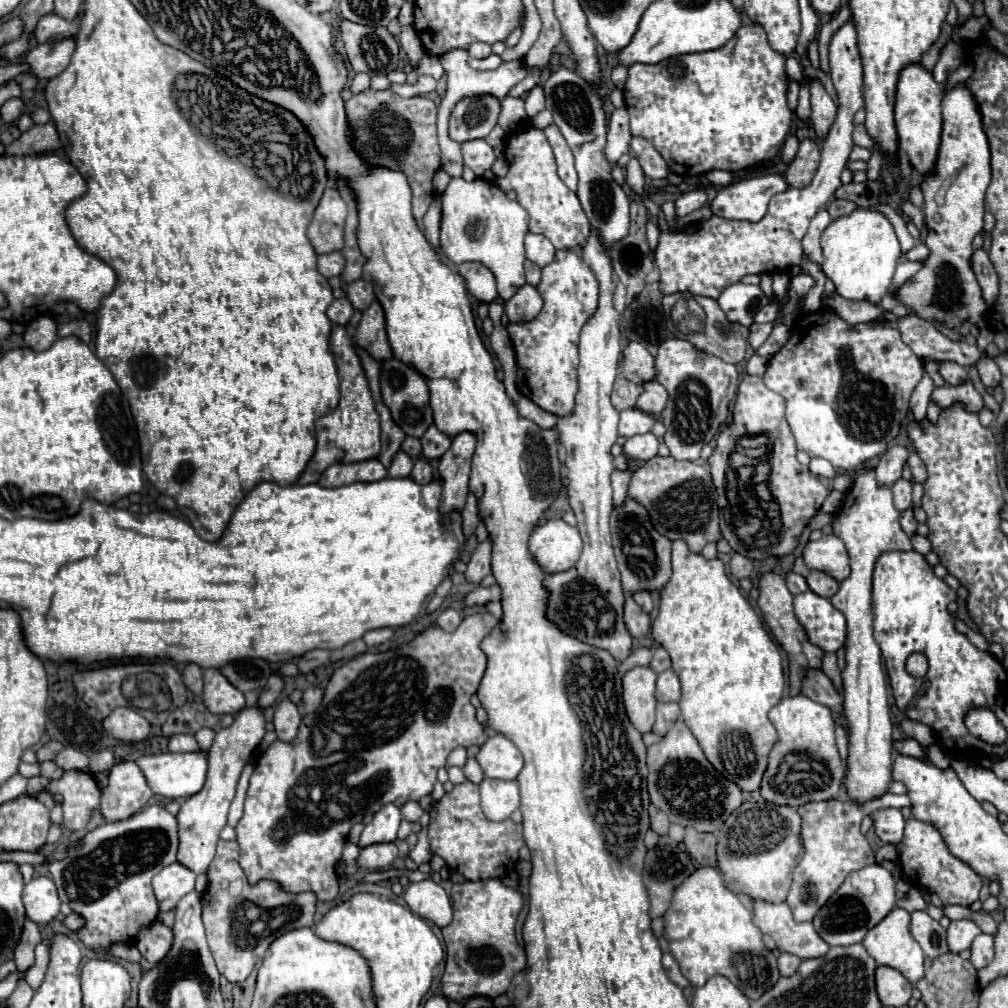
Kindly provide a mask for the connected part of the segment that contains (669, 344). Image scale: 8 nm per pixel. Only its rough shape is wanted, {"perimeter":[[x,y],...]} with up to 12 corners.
{"perimeter":[[669,339],[657,381],[671,457],[695,461],[721,431],[735,365]]}

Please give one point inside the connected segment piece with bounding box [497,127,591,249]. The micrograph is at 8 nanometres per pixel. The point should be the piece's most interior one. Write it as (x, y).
(555, 212)

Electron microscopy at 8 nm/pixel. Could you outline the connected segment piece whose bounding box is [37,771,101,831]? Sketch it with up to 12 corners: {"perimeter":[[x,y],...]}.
{"perimeter":[[67,771],[37,799],[49,809],[63,795],[63,821],[73,831],[87,825],[101,795],[95,779]]}

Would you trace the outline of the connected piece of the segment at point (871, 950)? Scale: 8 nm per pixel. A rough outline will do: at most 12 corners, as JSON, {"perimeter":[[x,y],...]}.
{"perimeter":[[895,907],[863,939],[877,965],[923,977],[911,913]]}

